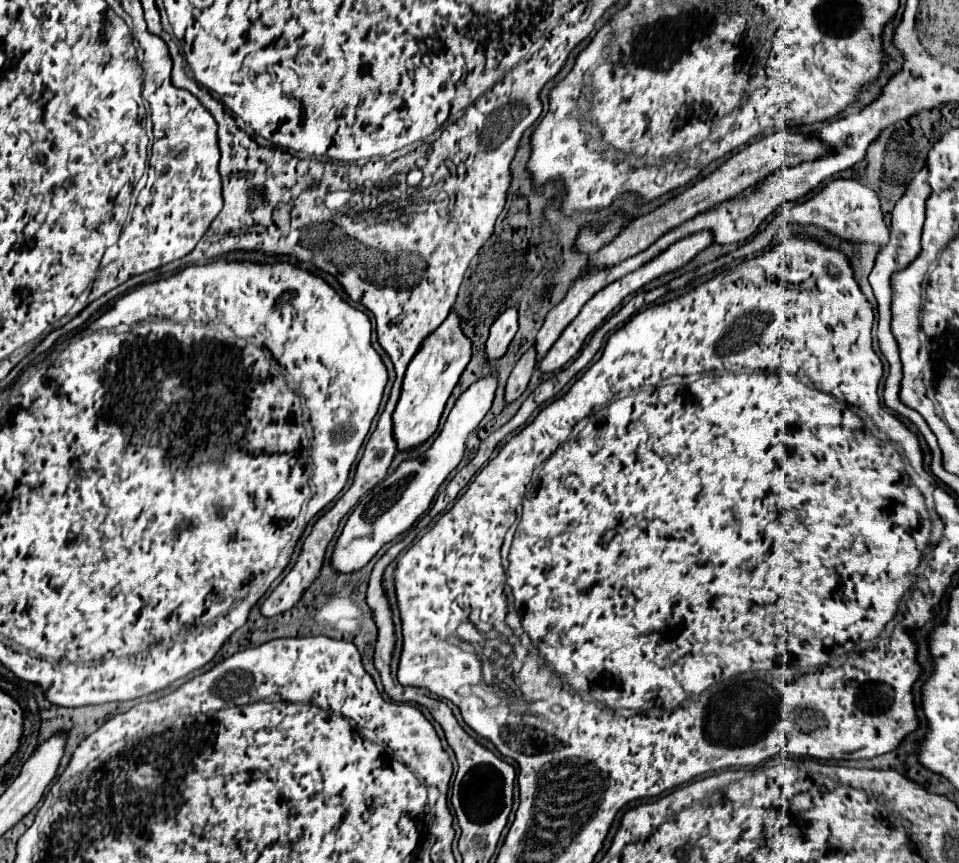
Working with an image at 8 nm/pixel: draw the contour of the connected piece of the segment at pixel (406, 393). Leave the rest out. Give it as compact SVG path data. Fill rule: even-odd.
M449 313L449 317L435 329L421 345L419 353L407 367L401 399L393 411L393 433L397 441L397 451L409 451L423 445L439 427L445 403L459 381L465 365L471 359L471 341L461 333L459 317Z

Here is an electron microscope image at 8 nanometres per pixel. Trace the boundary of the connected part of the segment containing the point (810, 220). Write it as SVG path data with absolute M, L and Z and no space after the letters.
M831 181L821 193L817 193L813 199L793 205L791 215L785 215L785 223L791 221L795 225L815 225L823 231L829 231L837 239L843 239L847 243L873 243L873 245L887 245L889 241L889 229L883 221L883 213L879 207L877 195L861 185L859 181Z

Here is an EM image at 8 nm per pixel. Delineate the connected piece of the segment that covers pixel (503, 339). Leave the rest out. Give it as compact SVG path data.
M507 309L491 325L491 335L485 345L485 363L499 361L507 353L507 347L513 341L515 333L517 333L517 309Z

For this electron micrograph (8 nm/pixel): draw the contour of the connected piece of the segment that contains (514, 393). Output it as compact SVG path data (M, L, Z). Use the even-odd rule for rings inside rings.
M531 347L515 365L511 371L511 377L505 387L505 403L513 403L515 399L521 397L521 393L527 389L527 383L531 379L531 373L535 369L535 349Z

